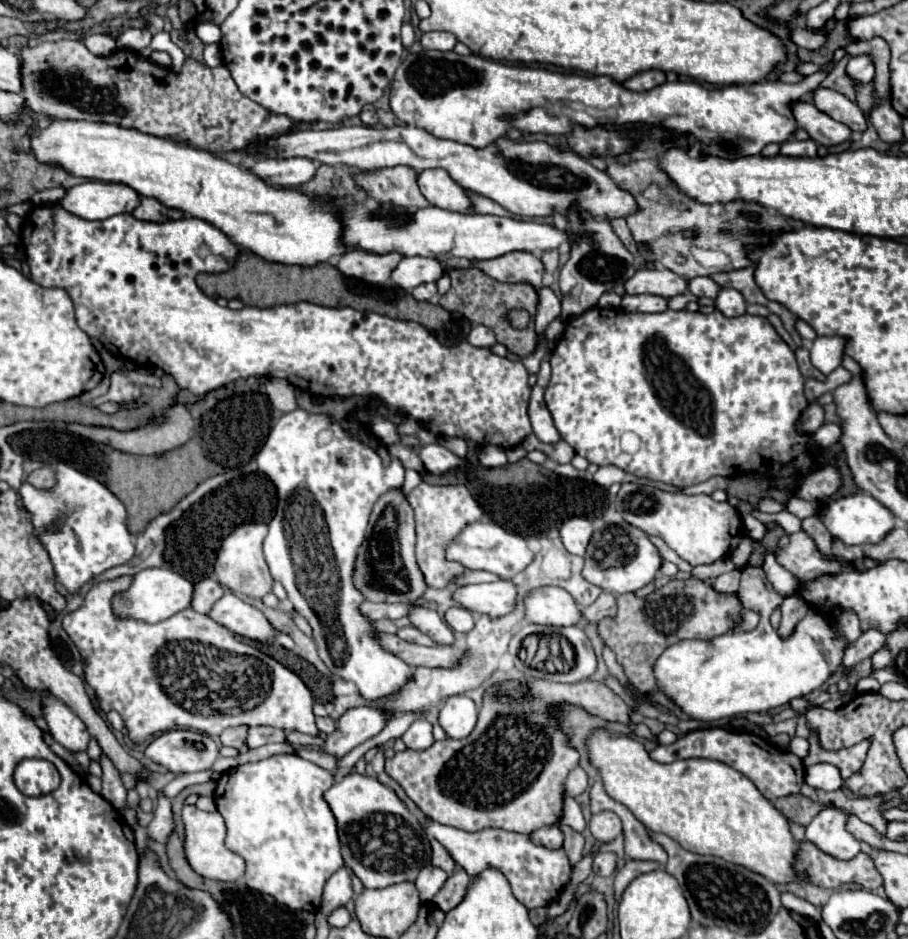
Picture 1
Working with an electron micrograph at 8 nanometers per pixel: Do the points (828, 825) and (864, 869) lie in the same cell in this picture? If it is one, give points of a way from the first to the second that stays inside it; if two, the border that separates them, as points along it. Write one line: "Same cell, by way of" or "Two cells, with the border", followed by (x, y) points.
Two cells, with the border (805, 841), (812, 842), (820, 850), (840, 860), (850, 860), (850, 858), (854, 858), (861, 851)

